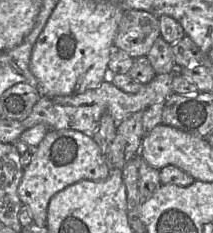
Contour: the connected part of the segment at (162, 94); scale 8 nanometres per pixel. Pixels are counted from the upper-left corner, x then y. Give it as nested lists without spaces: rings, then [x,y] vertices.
[[[174,72],[156,75],[153,80],[143,85],[135,94],[125,93],[112,82],[103,81],[97,88],[82,94],[72,96],[56,96],[48,98],[41,96],[33,107],[30,115],[22,122],[25,129],[37,124],[43,124],[49,130],[77,130],[88,136],[93,136],[100,119],[104,114],[110,114],[116,123],[137,111],[144,111],[156,103],[165,103],[173,93],[172,81]]]

